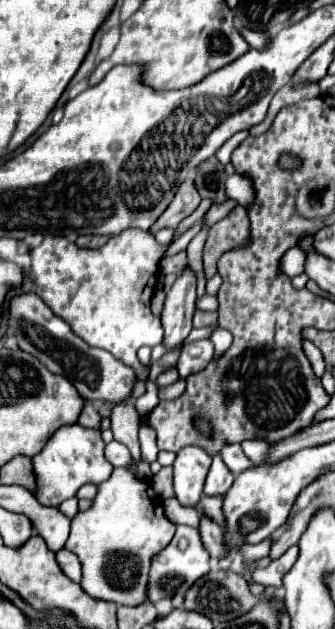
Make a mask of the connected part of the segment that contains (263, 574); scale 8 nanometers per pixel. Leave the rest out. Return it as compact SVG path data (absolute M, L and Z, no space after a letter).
M292 545L280 559L274 559L266 569L256 569L252 573L252 579L256 583L262 583L264 587L282 587L282 577L288 573L288 569L298 559L298 545Z

